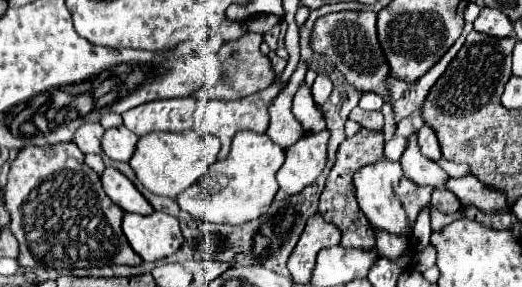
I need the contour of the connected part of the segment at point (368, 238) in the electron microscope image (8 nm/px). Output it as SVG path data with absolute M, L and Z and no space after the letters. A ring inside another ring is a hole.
M360 128L360 132L356 136L346 138L344 144L340 144L340 148L338 148L338 158L336 158L336 164L332 168L332 174L326 180L326 188L320 196L318 212L324 216L324 220L336 224L342 230L340 246L344 246L344 248L360 248L360 250L372 250L374 248L372 226L368 224L366 216L358 208L358 202L354 196L354 186L352 186L352 174L358 168L362 168L364 164L378 162L384 156L382 150L384 150L384 134L368 130L368 128Z

